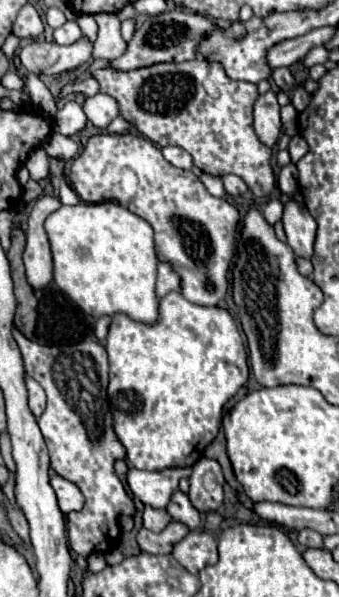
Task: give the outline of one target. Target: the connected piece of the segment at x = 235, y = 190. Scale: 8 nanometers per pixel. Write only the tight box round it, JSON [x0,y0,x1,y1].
[222,175,248,197]

